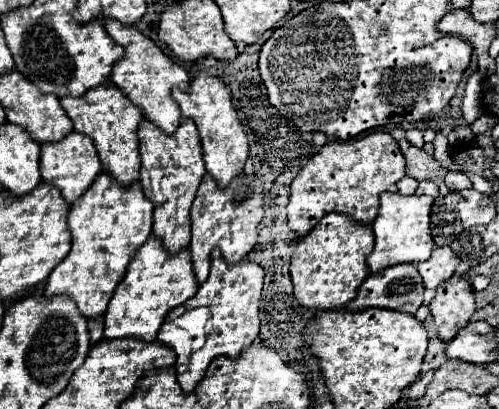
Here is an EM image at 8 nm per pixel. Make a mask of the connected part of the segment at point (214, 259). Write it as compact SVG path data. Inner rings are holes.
M213 249L211 255L211 273L209 279L199 287L197 295L193 299L189 299L185 305L173 309L166 316L158 334L157 339L171 347L177 353L177 363L175 363L175 375L177 381L183 389L183 393L191 393L197 383L203 379L207 365L211 363L211 359L225 355L229 359L237 359L241 355L243 349L247 349L255 337L259 335L259 299L261 299L261 289L263 289L263 269L259 267L259 263L255 261L241 261L235 265L227 265L219 253L219 249ZM199 305L207 305L211 309L211 319L205 325L205 343L203 347L189 351L189 337L183 341L183 345L179 345L179 341L175 341L171 337L171 321L179 315L183 315L189 307L199 307Z

